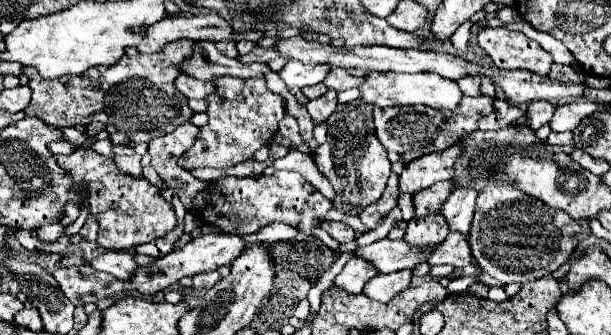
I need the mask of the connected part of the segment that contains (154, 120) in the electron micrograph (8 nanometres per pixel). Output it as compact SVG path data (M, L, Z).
M179 39L169 43L161 53L137 53L135 57L123 55L111 67L91 67L91 71L85 71L83 75L67 75L67 79L43 79L35 69L23 67L23 75L27 75L29 87L33 89L33 97L25 107L25 113L55 127L99 121L125 133L131 143L151 143L151 139L189 123L195 113L187 105L185 95L175 89L175 79L181 75L179 63L183 63L183 59L191 59L193 45L195 43L189 39Z

